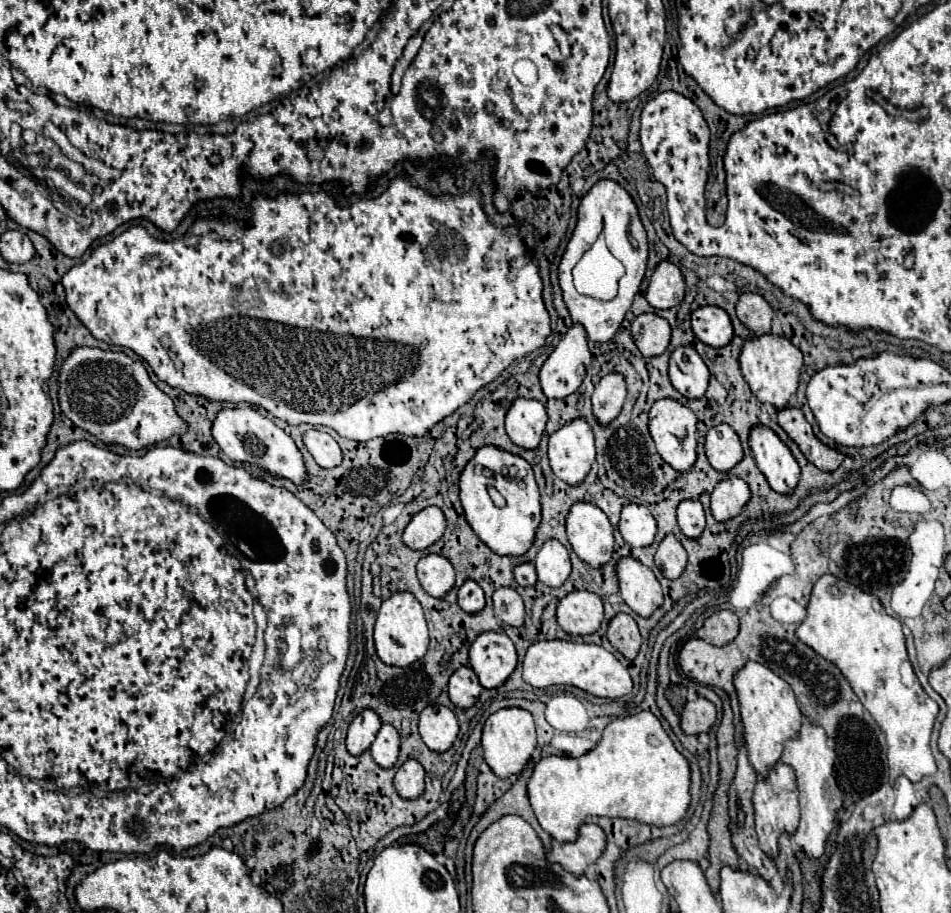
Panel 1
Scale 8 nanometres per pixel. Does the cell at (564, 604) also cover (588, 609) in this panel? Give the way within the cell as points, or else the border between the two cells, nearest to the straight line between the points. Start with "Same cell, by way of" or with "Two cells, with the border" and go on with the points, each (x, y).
Same cell, by way of (579, 613)

